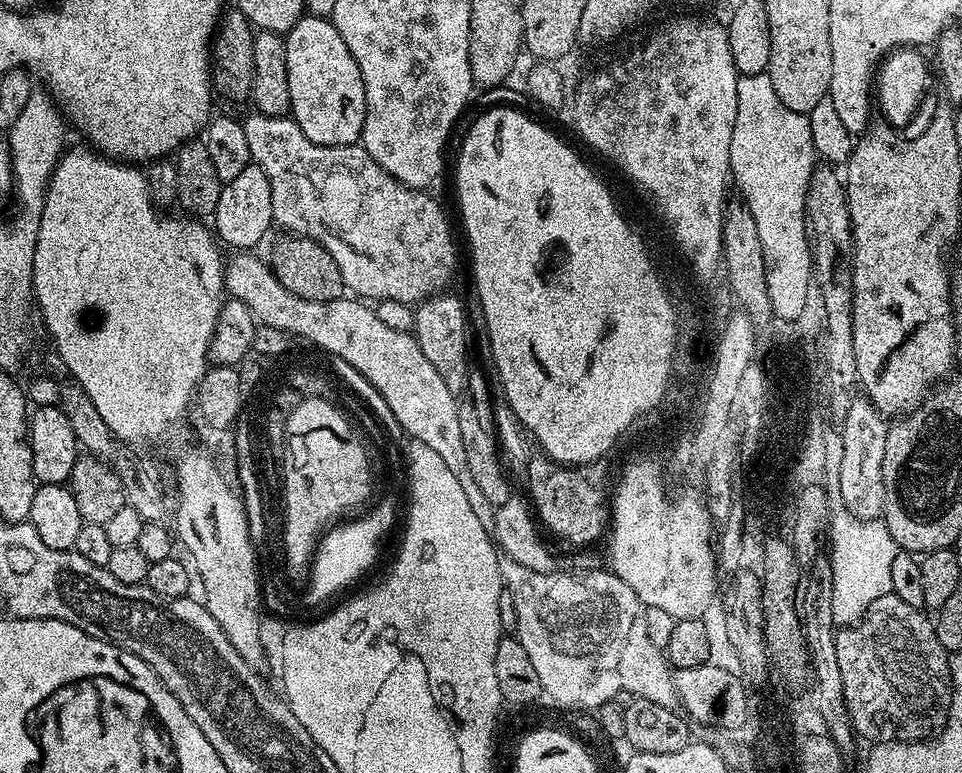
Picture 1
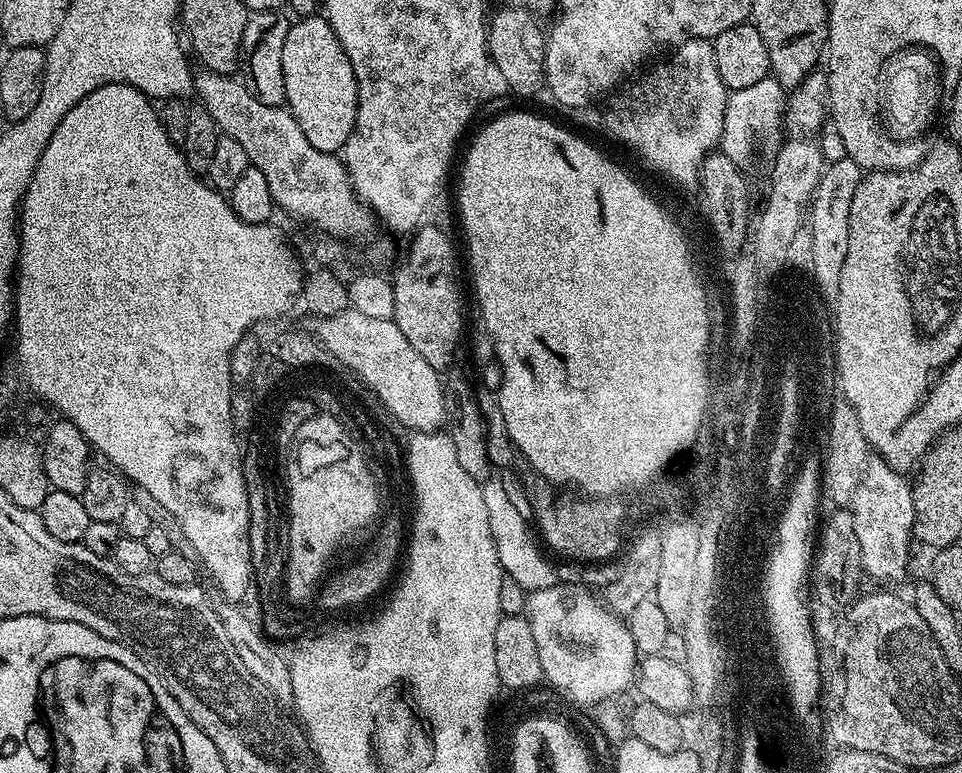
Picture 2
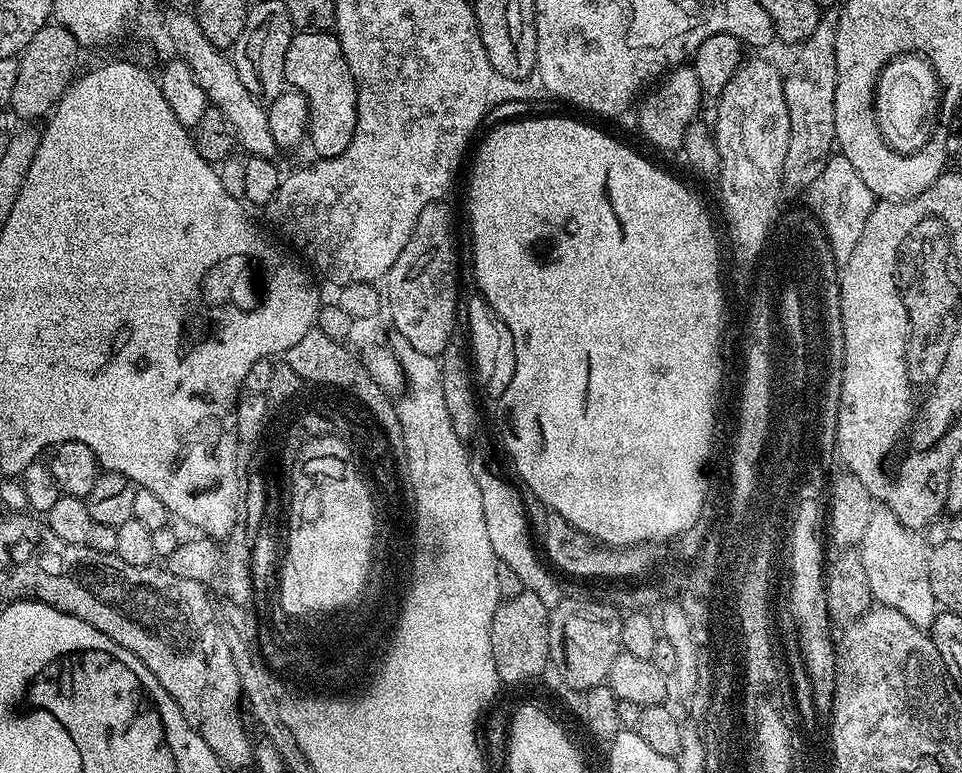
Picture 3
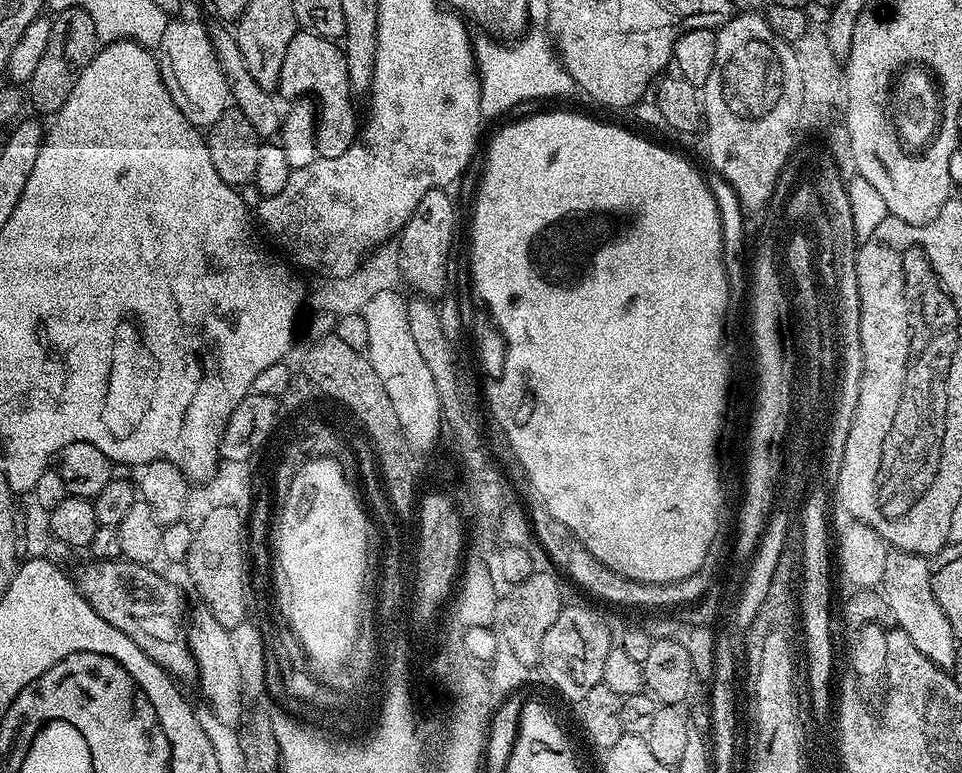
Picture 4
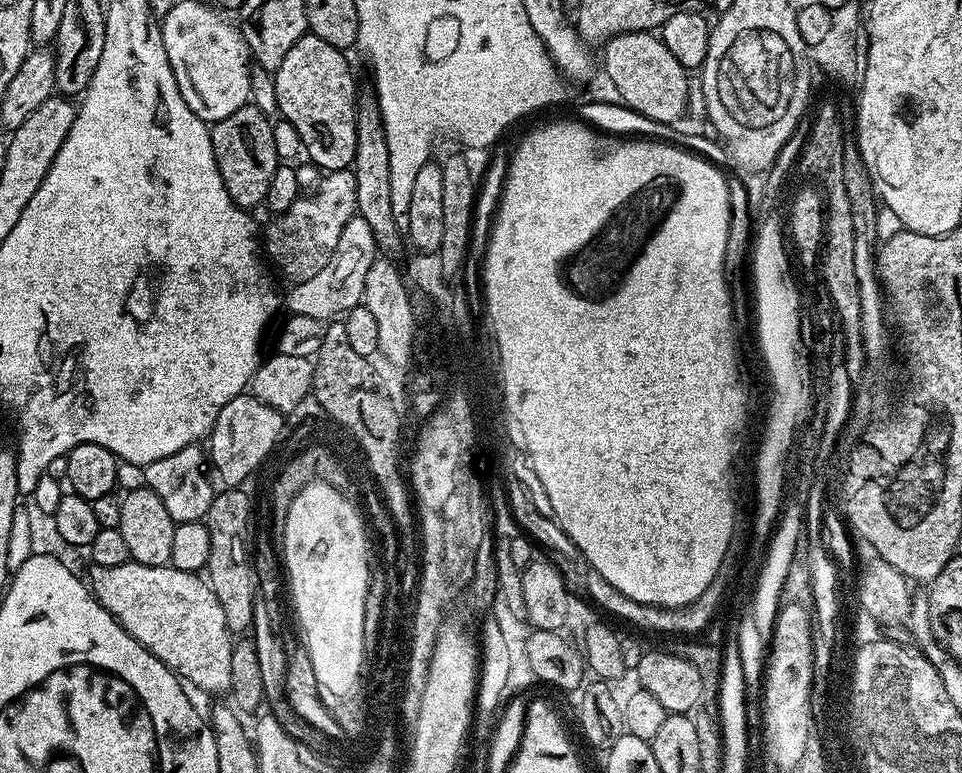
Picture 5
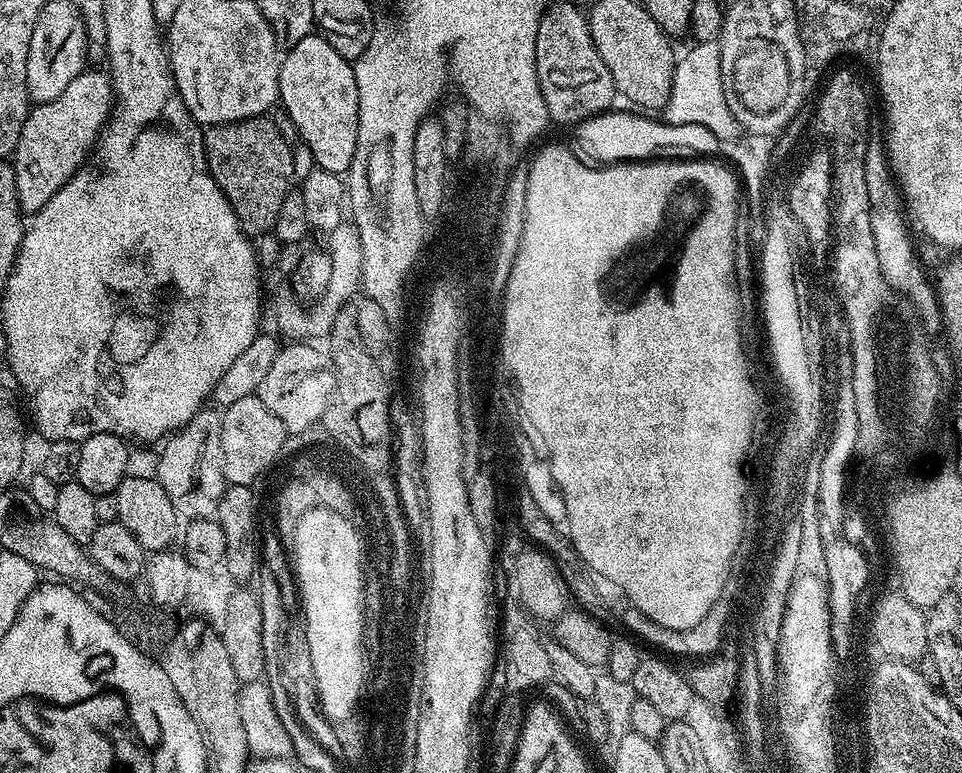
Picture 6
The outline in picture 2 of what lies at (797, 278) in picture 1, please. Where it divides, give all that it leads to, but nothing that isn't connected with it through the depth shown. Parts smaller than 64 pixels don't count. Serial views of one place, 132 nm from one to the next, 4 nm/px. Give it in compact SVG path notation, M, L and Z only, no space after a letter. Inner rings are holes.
M773 76L754 82L743 90L731 91L727 100L726 118L723 119L719 151L736 163L746 164L762 142L772 142L781 137L786 105L786 90Z

